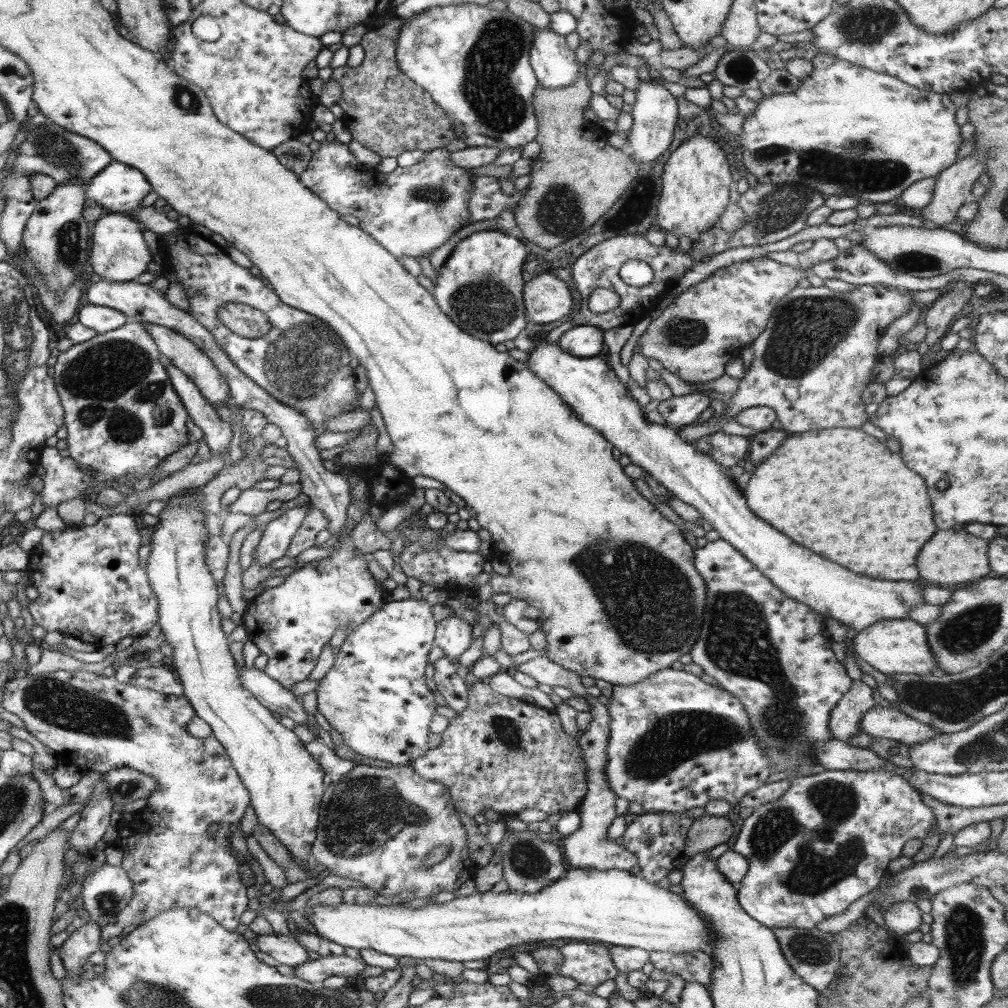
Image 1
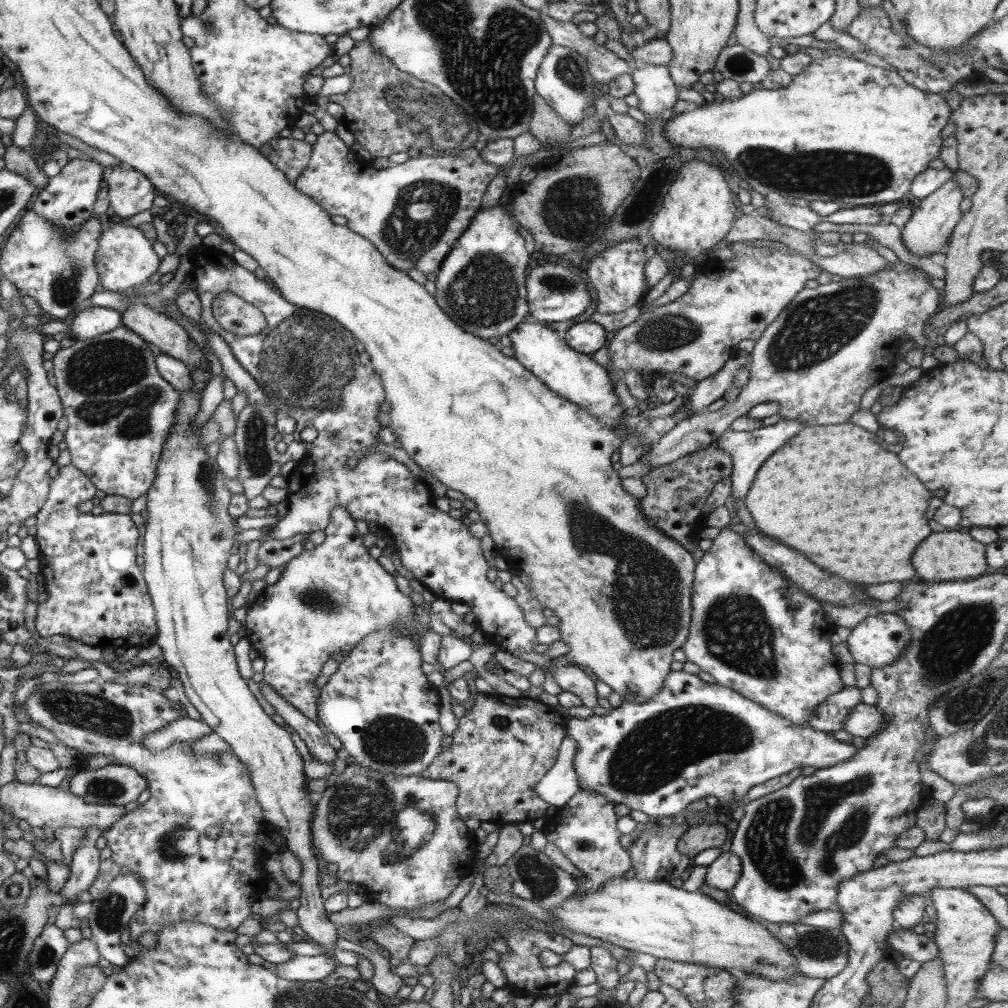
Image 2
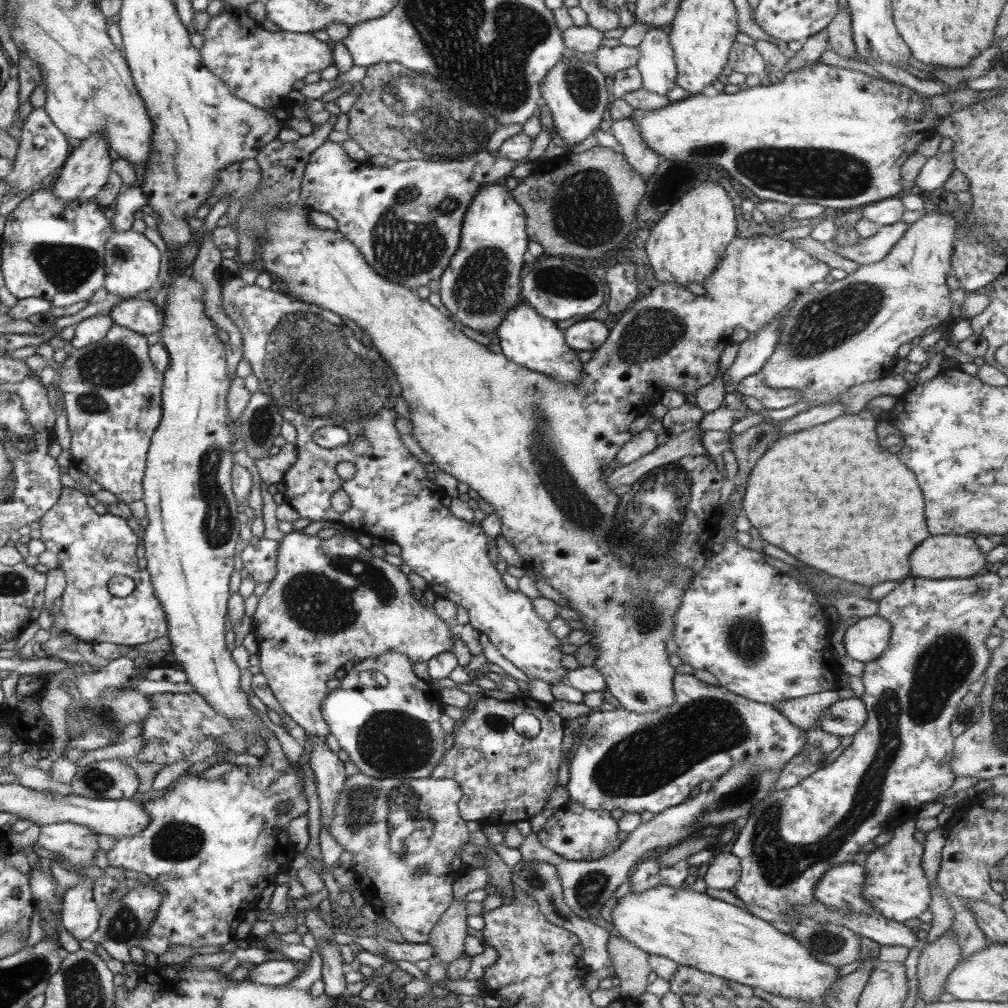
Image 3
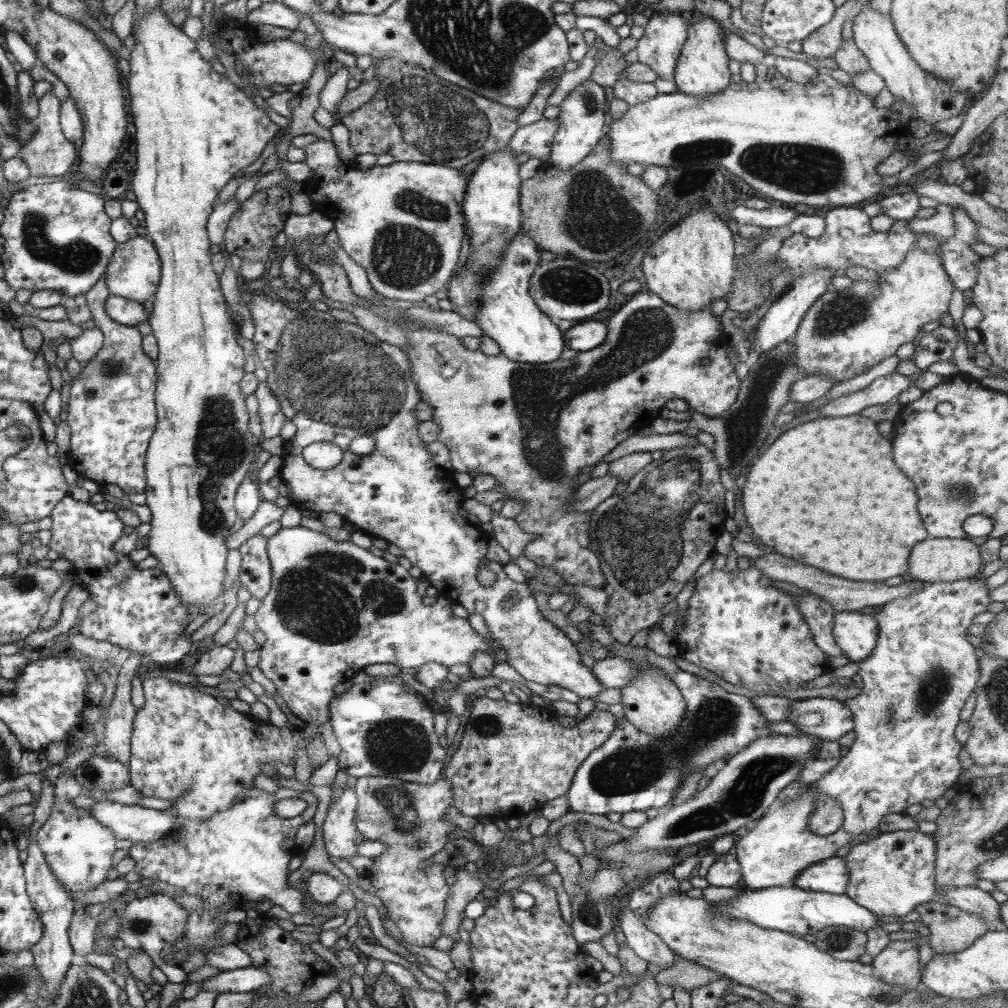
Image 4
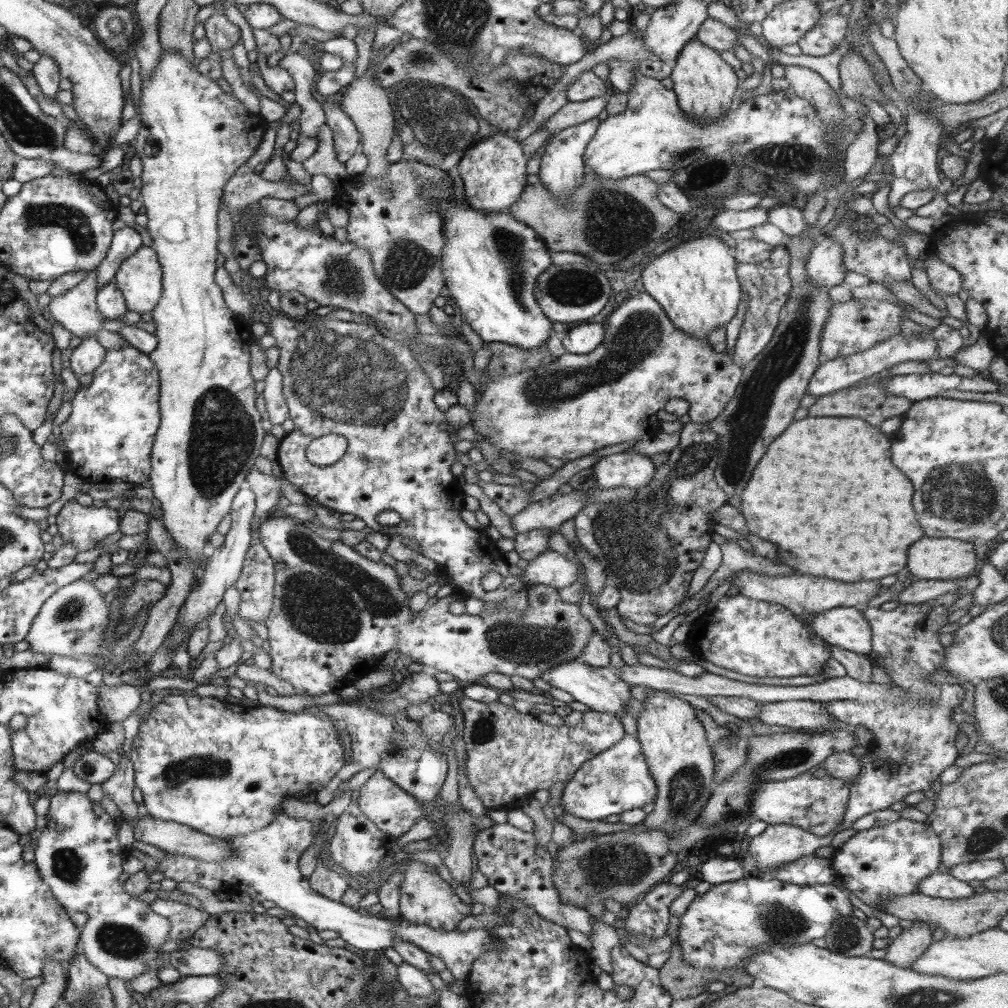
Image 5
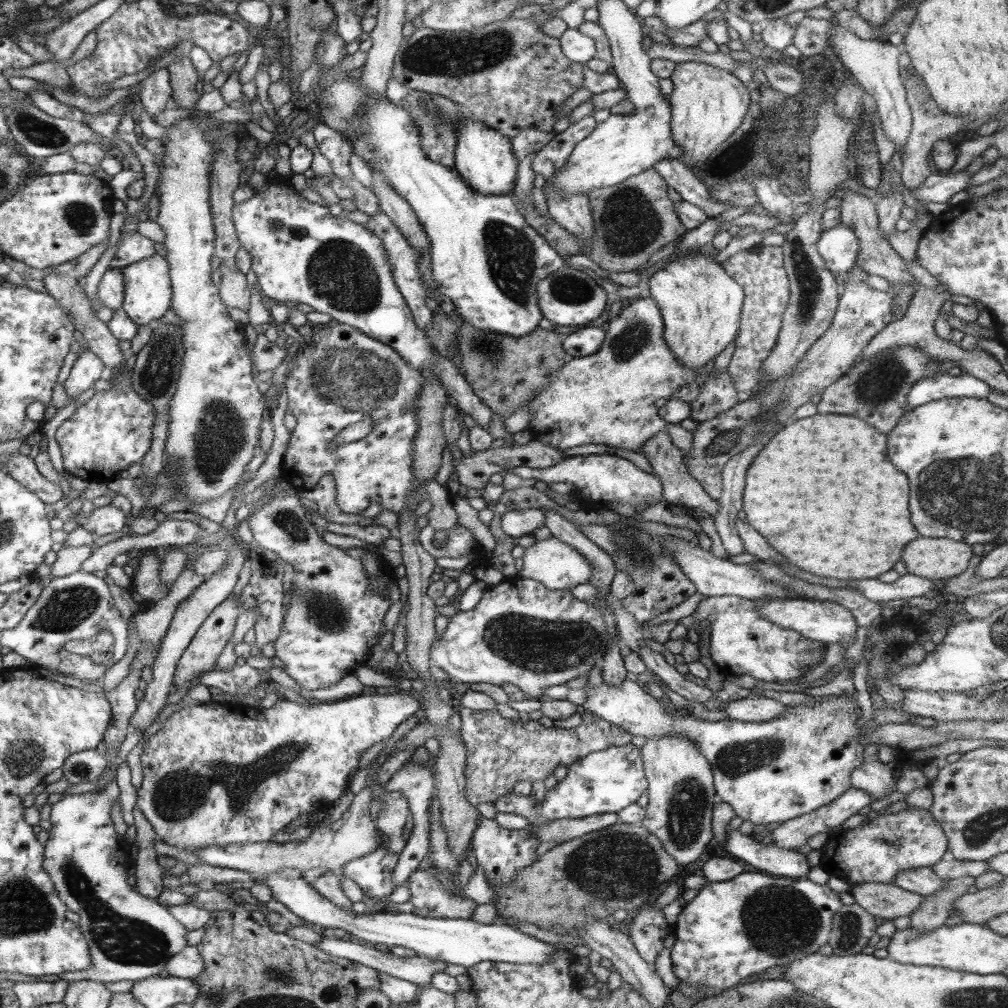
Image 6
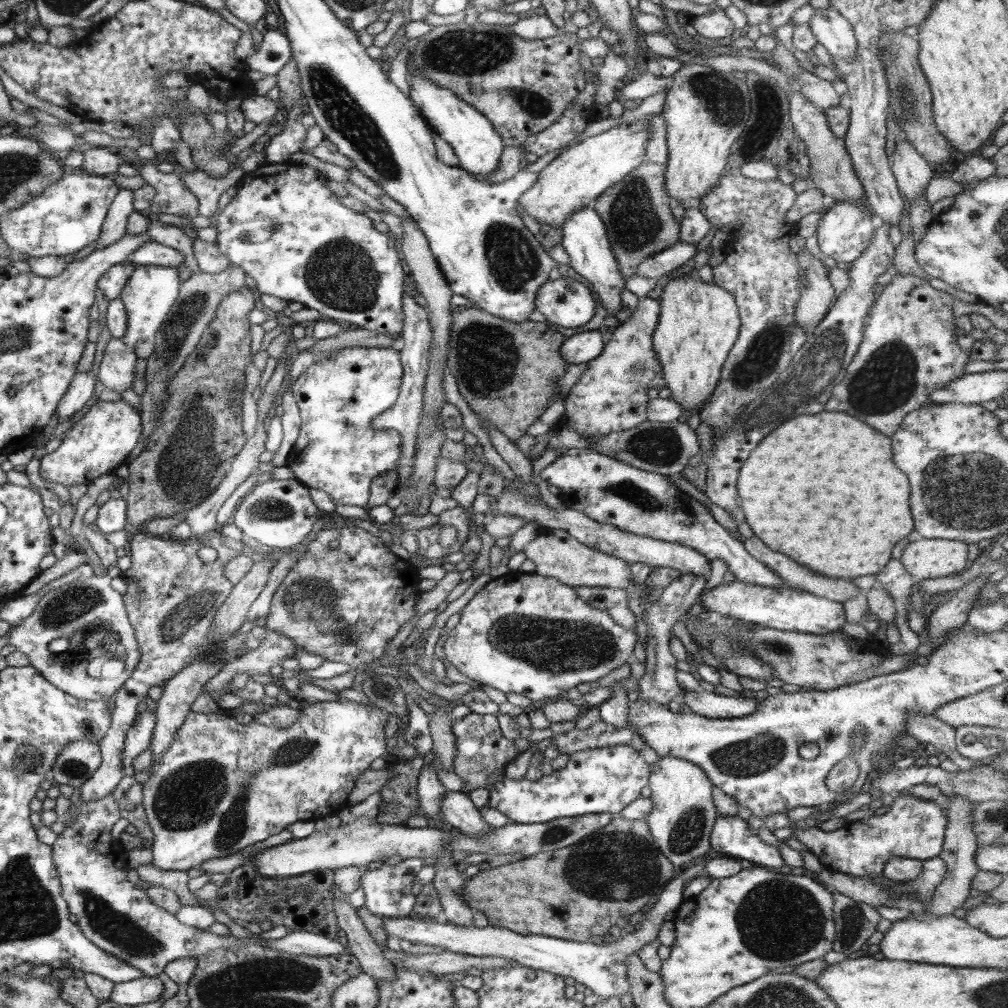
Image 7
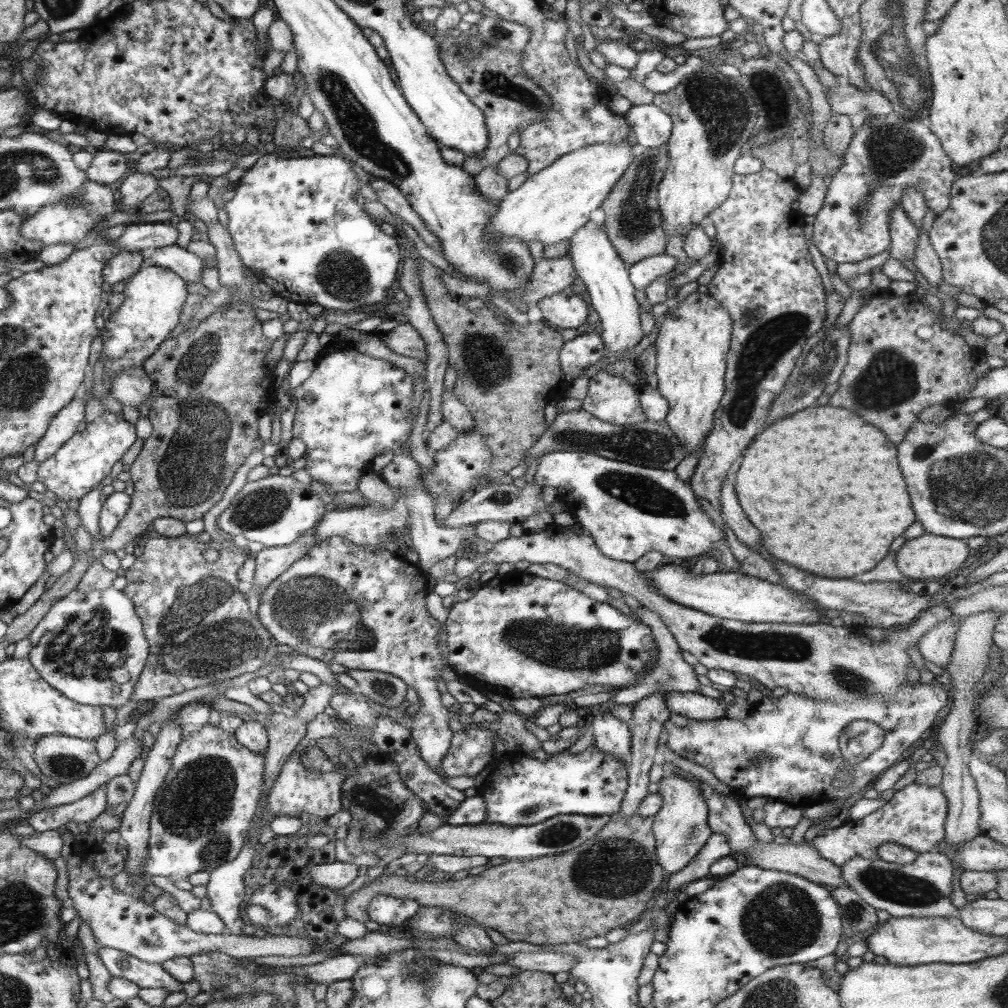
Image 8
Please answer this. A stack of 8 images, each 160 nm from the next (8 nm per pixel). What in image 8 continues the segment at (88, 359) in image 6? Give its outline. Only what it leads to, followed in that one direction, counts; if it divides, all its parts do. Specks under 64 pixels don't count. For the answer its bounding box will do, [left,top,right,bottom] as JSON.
[34,398,85,464]

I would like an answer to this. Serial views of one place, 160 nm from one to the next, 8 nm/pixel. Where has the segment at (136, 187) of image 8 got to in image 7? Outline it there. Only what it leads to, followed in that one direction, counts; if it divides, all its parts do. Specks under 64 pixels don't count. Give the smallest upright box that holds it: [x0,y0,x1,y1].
[95,189,135,249]

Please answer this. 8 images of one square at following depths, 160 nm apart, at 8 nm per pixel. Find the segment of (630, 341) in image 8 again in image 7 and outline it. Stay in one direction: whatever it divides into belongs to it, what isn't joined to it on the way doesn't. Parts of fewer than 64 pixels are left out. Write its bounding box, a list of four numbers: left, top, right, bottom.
[561,206,625,318]

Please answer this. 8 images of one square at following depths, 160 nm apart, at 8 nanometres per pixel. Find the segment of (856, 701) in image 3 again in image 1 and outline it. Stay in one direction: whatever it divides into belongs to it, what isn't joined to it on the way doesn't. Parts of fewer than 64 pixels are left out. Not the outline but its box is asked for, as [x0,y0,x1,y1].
[860,706,940,745]

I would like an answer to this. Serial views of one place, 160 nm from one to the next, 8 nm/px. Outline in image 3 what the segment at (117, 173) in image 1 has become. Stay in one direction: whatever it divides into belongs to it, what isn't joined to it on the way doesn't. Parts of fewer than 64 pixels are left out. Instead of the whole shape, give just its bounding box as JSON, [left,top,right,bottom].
[112,182,147,233]

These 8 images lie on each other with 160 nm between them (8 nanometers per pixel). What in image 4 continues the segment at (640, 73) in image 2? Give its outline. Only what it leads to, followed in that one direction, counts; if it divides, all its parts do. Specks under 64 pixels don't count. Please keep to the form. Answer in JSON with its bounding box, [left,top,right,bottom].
[635,14,690,81]

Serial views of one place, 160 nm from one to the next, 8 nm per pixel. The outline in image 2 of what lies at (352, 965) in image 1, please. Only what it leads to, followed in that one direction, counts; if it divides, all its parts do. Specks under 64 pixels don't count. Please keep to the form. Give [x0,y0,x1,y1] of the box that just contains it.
[275,954,340,982]

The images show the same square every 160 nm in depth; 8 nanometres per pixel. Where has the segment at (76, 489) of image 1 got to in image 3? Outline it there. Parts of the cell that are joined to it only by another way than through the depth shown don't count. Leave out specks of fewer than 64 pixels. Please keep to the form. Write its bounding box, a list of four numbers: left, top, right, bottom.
[40,487,170,646]

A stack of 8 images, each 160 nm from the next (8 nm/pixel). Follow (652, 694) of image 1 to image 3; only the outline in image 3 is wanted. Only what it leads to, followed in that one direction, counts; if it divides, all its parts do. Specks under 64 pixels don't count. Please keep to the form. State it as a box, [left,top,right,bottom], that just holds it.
[567,673,805,814]

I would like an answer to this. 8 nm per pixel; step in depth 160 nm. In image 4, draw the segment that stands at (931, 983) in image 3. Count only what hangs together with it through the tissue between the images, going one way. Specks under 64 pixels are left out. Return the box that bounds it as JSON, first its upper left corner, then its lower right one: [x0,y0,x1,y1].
[915,901,989,956]

